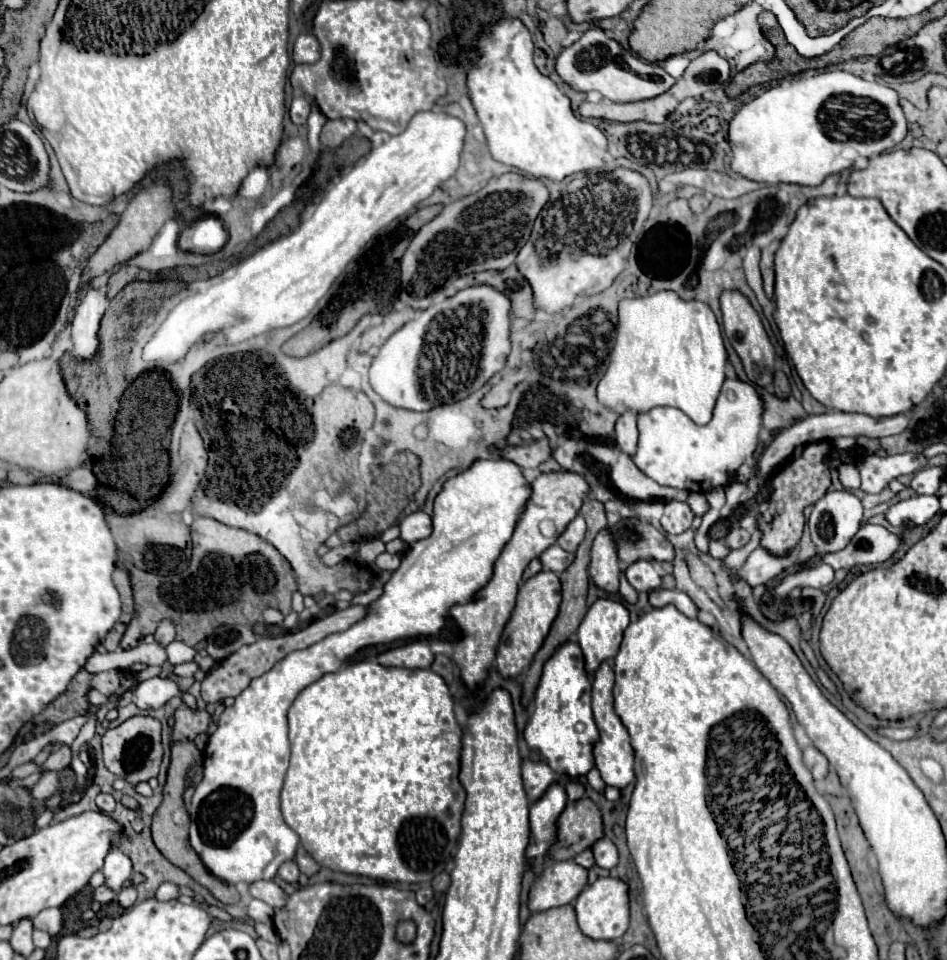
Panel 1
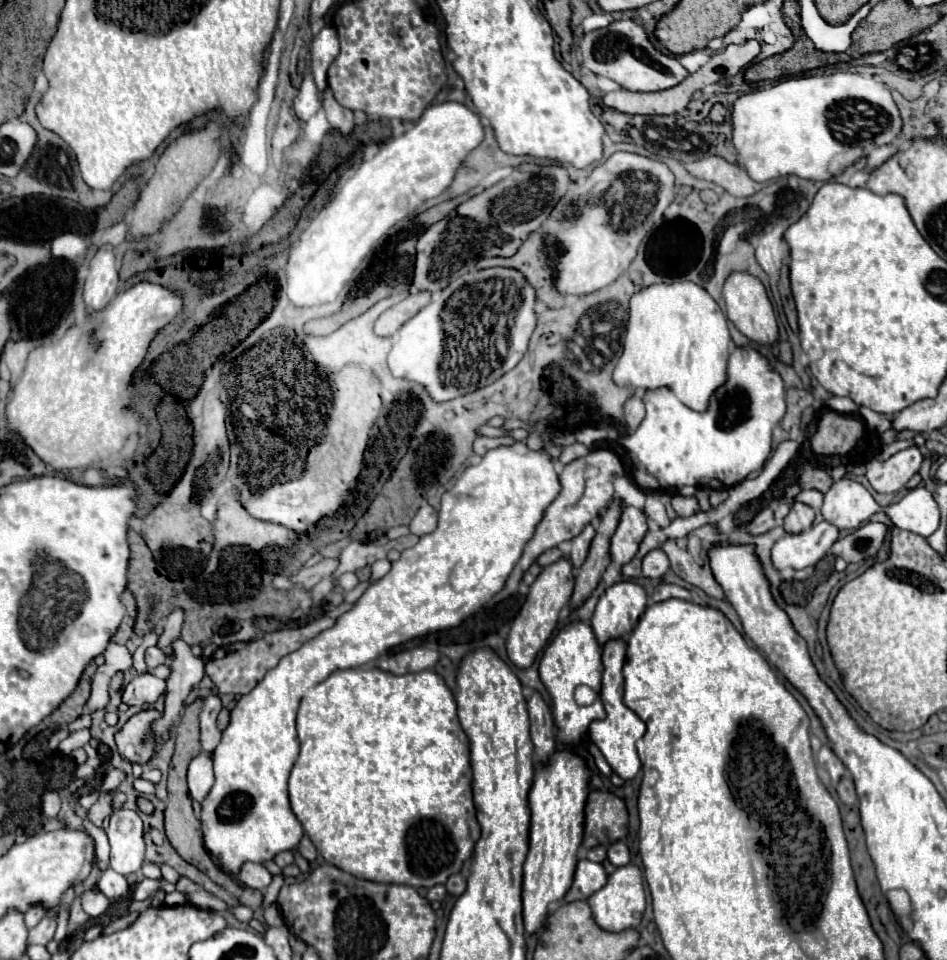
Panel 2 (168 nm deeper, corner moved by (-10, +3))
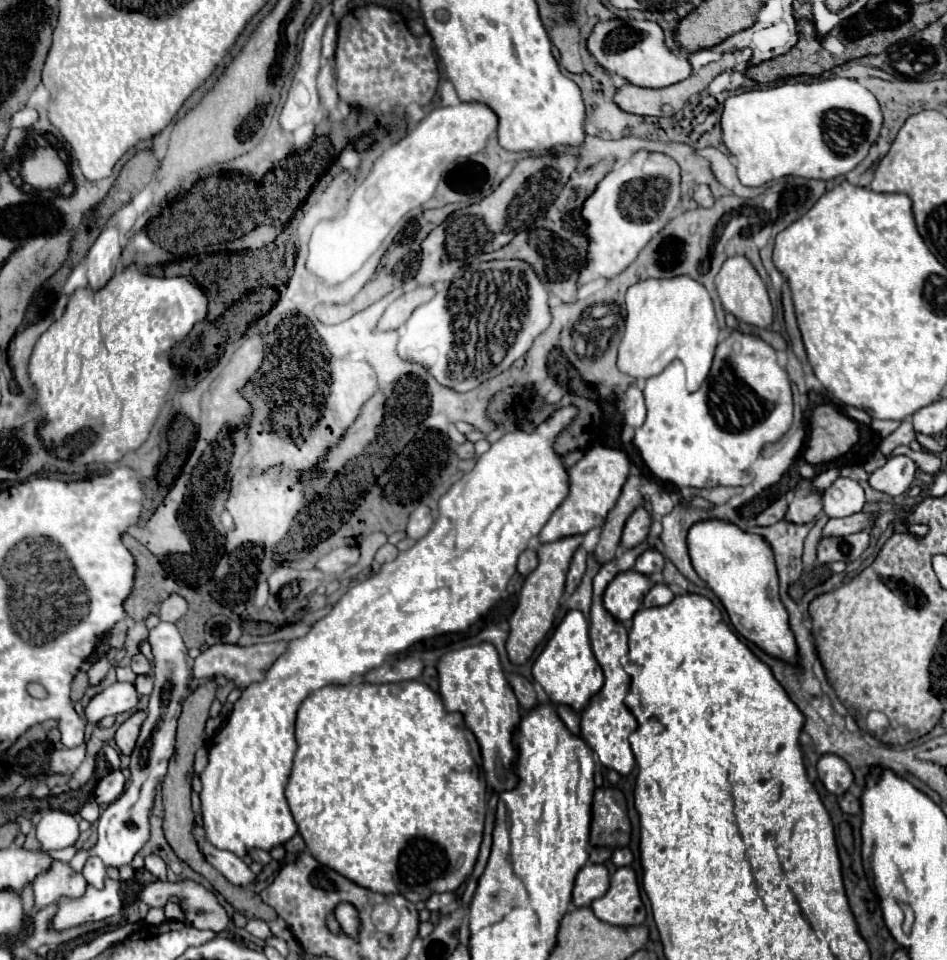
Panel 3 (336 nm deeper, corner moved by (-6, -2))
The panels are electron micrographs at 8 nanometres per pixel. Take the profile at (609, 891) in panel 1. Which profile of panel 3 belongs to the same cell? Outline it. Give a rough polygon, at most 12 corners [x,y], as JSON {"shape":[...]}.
{"shape":[[620,867],[592,903],[610,925],[644,923],[636,873]]}

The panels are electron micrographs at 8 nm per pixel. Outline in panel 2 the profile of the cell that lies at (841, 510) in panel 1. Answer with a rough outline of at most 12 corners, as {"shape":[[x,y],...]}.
{"shape":[[836,480],[822,516],[840,532],[860,528],[882,508],[856,480]]}

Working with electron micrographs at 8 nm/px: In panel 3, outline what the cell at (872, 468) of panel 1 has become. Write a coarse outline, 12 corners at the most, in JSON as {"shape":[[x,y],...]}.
{"shape":[[892,455],[870,485],[898,497],[910,489],[916,463]]}

